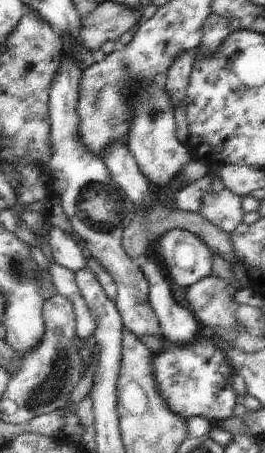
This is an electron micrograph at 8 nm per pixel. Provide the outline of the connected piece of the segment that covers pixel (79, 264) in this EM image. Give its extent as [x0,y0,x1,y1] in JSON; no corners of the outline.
[47,227,87,273]

